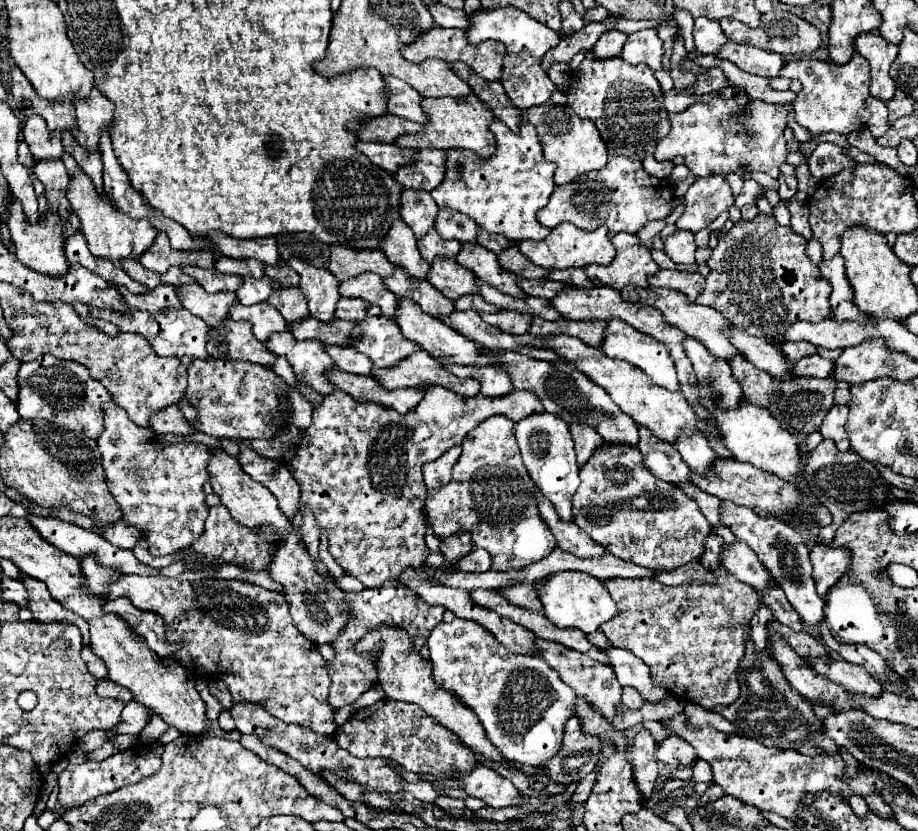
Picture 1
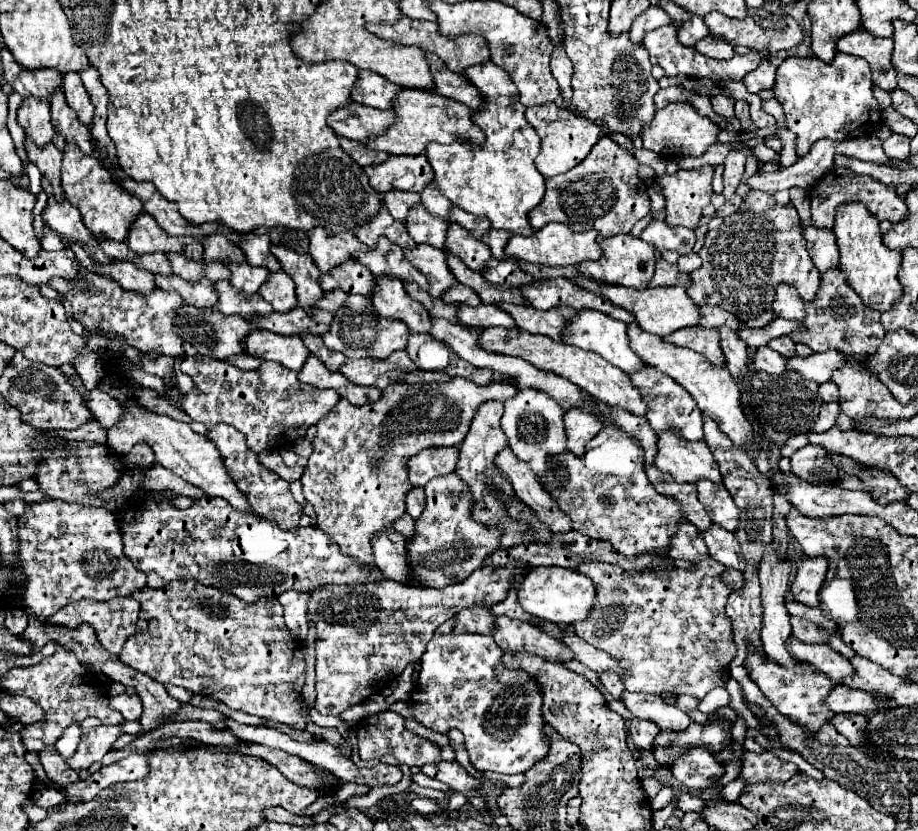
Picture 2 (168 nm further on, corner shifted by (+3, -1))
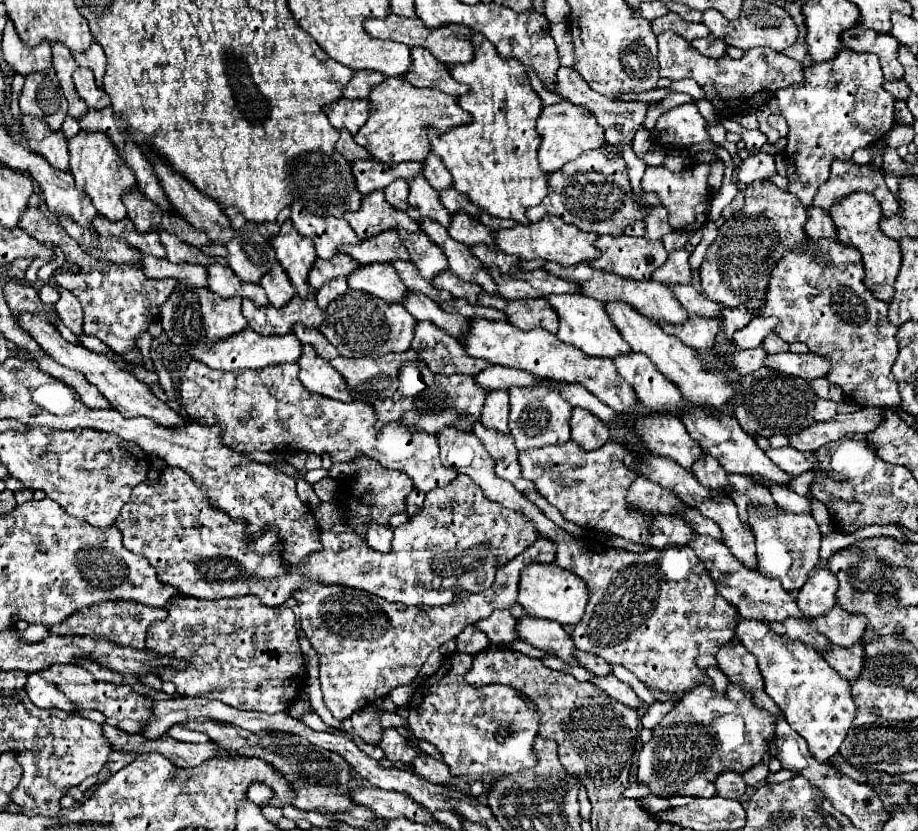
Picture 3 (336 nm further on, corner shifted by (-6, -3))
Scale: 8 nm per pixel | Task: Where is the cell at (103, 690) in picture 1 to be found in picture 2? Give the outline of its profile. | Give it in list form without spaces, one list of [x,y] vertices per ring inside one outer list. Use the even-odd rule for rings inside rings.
[[[119,695],[119,697],[111,697],[109,699],[111,709],[119,711],[127,721],[139,721],[141,713],[143,713],[143,703],[137,695]]]

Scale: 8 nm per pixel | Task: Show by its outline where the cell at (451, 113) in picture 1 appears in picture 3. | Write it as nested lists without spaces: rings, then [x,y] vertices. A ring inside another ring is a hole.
[[[386,79],[384,85],[378,85],[372,91],[370,101],[374,105],[374,113],[354,139],[362,147],[366,147],[374,159],[386,163],[424,161],[430,153],[430,131],[446,133],[472,121],[472,117],[464,109],[460,109],[456,99],[434,89],[414,87],[406,79]]]

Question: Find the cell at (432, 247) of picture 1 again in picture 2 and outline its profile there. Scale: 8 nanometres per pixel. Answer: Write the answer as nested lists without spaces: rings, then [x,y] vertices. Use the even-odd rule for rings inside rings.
[[[423,205],[411,207],[405,225],[417,245],[433,245],[437,249],[445,247],[445,233],[449,229],[449,223],[443,223],[443,219],[427,215],[427,211],[423,211]]]

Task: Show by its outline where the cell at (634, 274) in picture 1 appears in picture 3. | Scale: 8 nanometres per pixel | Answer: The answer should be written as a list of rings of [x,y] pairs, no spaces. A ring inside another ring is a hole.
[[[600,235],[596,247],[600,249],[600,257],[590,261],[594,269],[636,281],[648,281],[654,269],[668,259],[662,241],[650,241],[644,237]]]

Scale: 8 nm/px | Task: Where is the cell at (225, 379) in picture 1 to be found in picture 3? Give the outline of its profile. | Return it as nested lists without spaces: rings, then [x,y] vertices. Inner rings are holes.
[[[190,361],[188,367],[182,371],[180,377],[180,399],[186,407],[188,417],[198,421],[200,425],[222,425],[222,437],[226,445],[234,447],[242,453],[254,451],[288,451],[296,453],[298,449],[306,453],[324,453],[328,451],[332,461],[348,461],[358,455],[368,455],[380,461],[388,469],[404,471],[412,481],[414,487],[420,491],[430,491],[436,487],[448,485],[458,473],[446,469],[440,461],[440,445],[434,435],[420,433],[418,429],[404,429],[400,423],[386,425],[382,431],[374,429],[376,417],[372,407],[364,401],[336,401],[330,397],[320,397],[316,393],[308,393],[298,379],[300,367],[296,363],[282,363],[276,367],[264,369],[238,369],[238,371],[216,371],[200,361]]]

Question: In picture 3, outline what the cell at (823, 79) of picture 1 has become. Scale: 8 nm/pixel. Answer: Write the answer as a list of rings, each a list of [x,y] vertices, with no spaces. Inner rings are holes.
[[[842,49],[836,59],[824,63],[812,63],[804,67],[804,83],[794,83],[786,89],[778,89],[778,105],[788,121],[788,145],[786,145],[786,163],[788,163],[788,179],[790,193],[794,193],[802,205],[810,207],[812,197],[818,187],[828,179],[830,165],[834,159],[850,161],[856,149],[864,149],[870,143],[876,143],[886,137],[886,133],[894,125],[894,97],[882,87],[884,77],[880,69],[880,61],[870,53],[856,53],[852,49]]]

